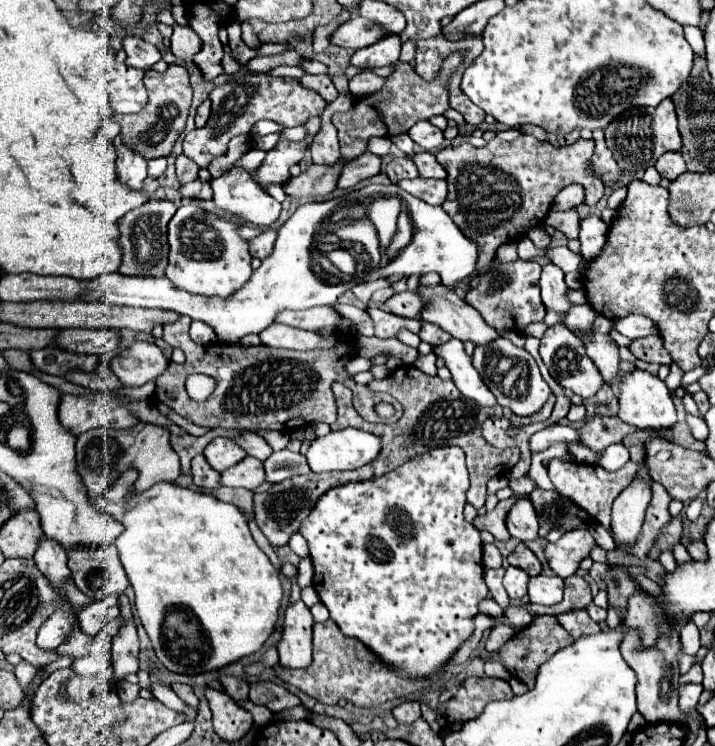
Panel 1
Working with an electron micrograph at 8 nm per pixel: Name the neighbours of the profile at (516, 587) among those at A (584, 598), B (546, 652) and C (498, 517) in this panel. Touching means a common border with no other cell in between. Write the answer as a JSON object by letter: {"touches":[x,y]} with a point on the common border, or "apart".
{"A":"apart","B":"apart","C":"apart"}

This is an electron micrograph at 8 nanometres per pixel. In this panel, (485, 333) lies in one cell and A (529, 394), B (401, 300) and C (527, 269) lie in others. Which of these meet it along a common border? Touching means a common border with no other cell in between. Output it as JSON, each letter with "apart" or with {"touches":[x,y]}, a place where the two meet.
{"A":{"touches":[488,343]},"B":{"touches":[424,302]},"C":{"touches":[481,315]}}

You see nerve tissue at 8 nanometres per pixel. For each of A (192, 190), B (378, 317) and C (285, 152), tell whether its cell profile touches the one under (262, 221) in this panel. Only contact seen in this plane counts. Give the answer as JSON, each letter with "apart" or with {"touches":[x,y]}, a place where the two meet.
{"A":{"touches":[211,189]},"B":"apart","C":{"touches":[257,182]}}

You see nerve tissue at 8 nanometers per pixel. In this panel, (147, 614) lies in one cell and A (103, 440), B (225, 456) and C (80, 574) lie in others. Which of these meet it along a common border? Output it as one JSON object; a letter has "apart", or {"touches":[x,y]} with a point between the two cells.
{"A":{"touches":[133,484]},"B":"apart","C":{"touches":[122,565]}}

